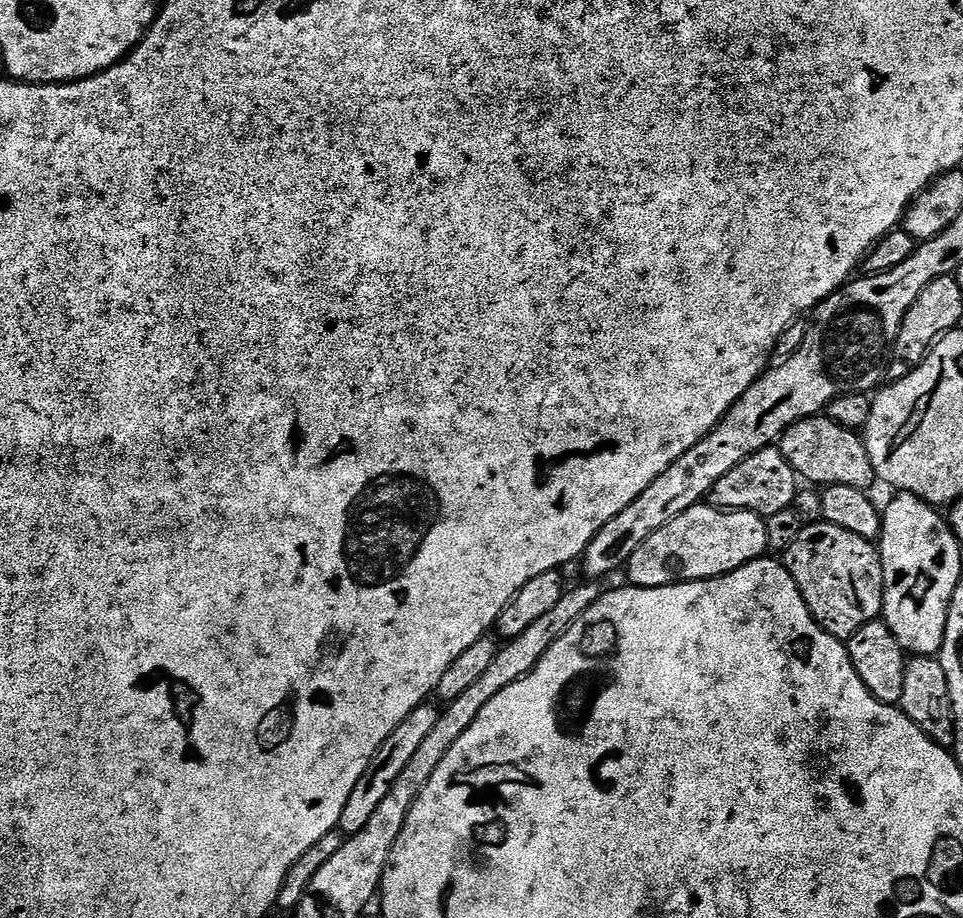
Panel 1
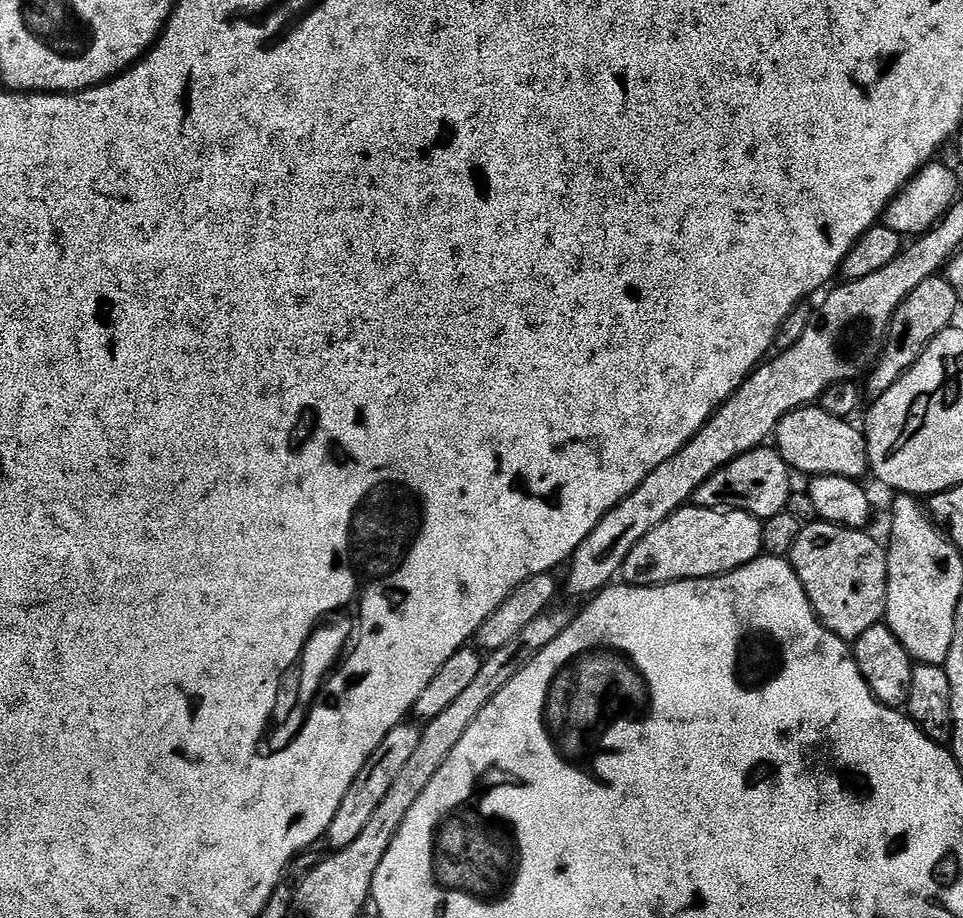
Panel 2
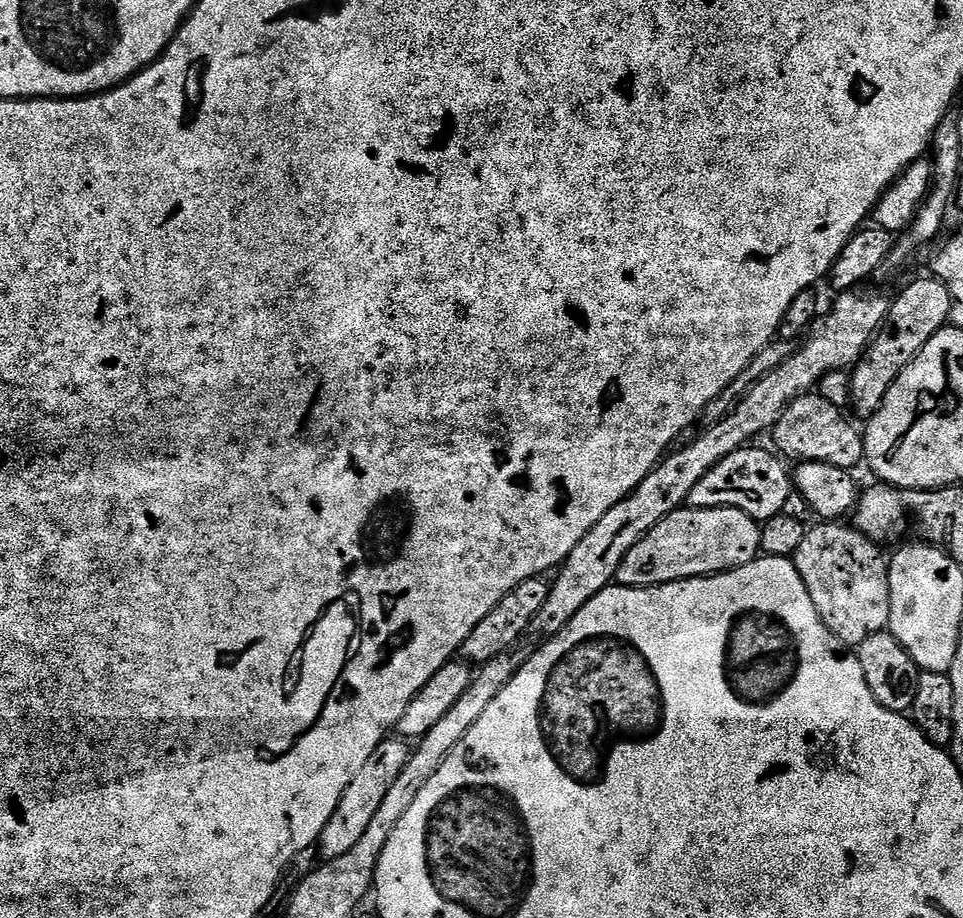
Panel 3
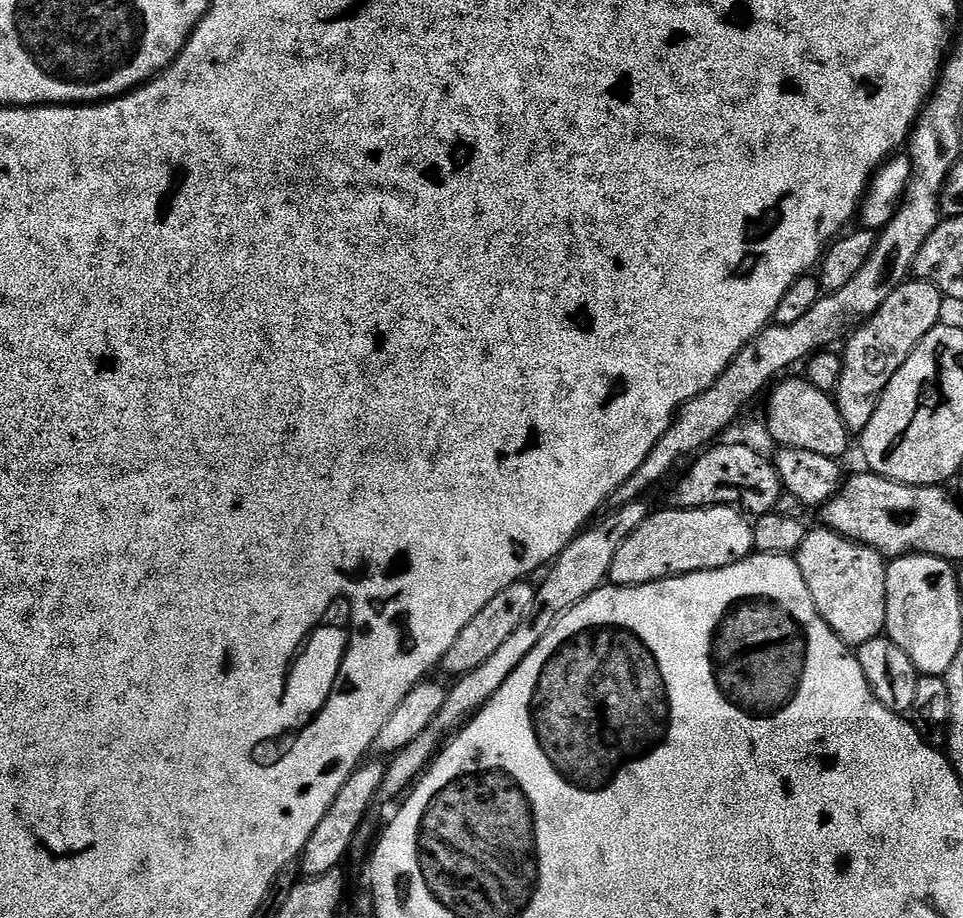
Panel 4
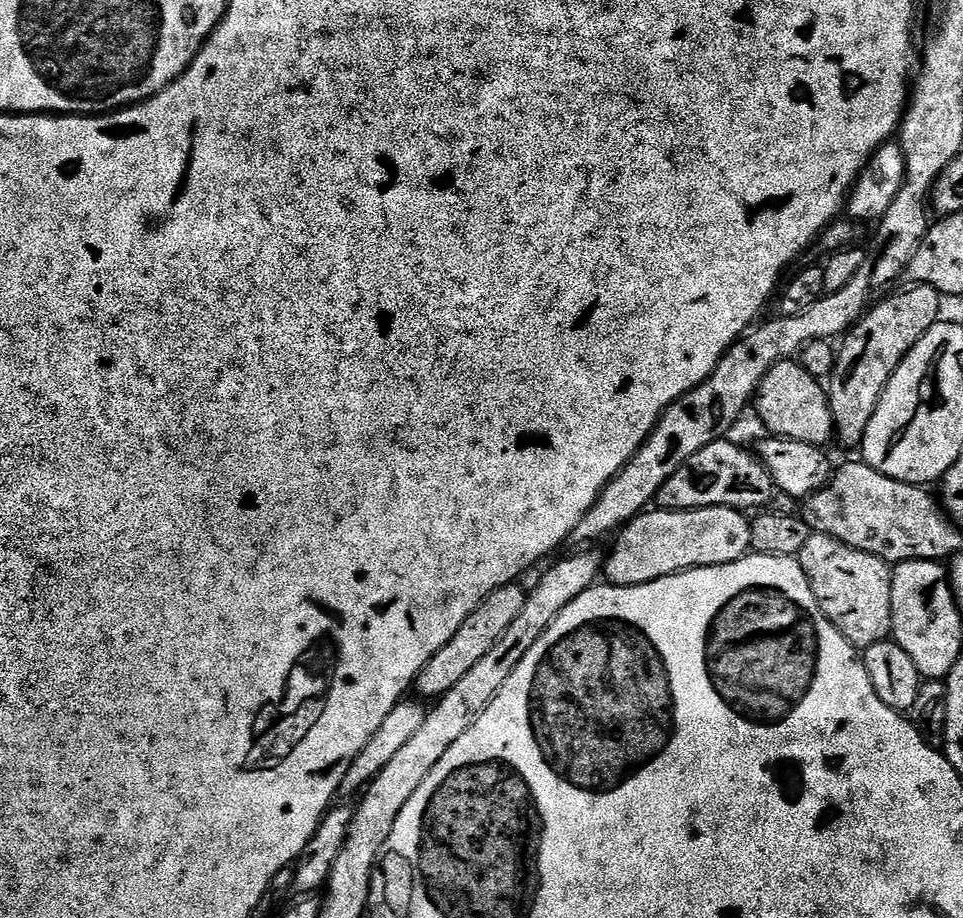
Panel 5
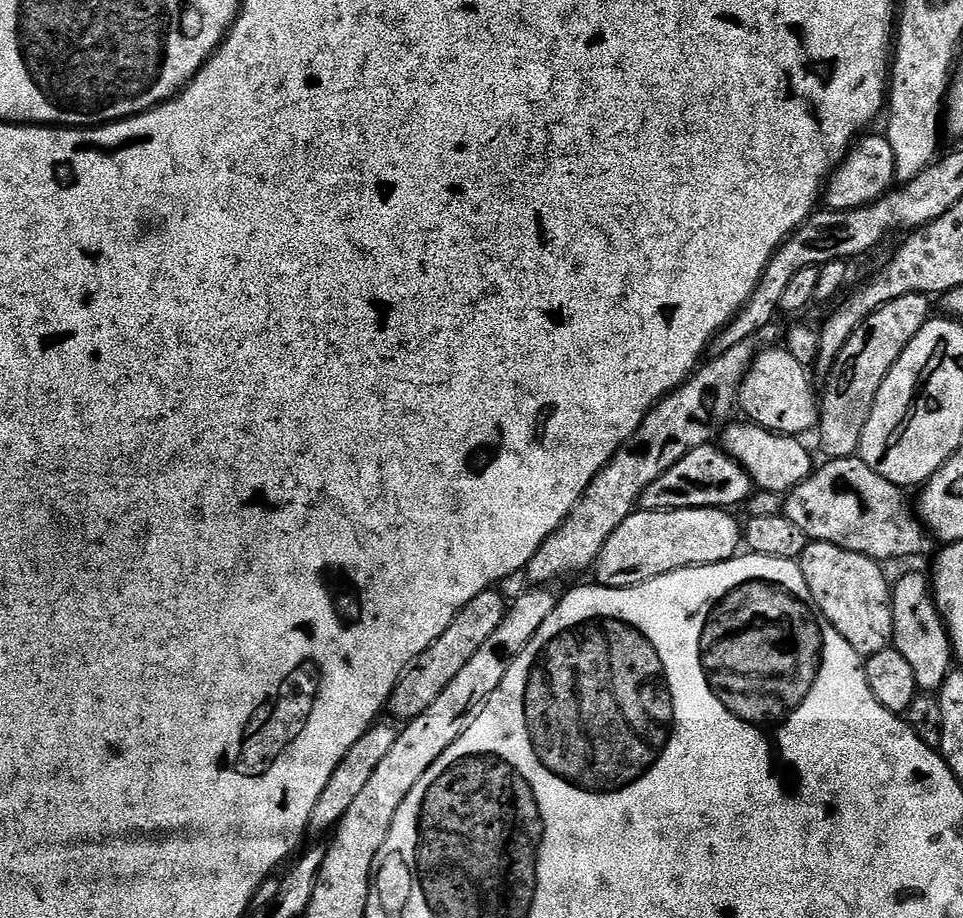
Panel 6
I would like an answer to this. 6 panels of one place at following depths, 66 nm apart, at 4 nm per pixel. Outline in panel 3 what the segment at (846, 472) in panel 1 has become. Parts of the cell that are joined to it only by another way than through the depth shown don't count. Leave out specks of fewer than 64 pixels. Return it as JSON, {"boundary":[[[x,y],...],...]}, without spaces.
{"boundary":[[[805,394],[789,401],[777,417],[776,427],[770,432],[770,437],[776,443],[775,451],[789,461],[792,459],[792,462],[809,460],[855,469],[855,464],[864,460],[864,437],[858,428],[856,432],[855,426],[844,415],[841,408],[830,406],[830,402],[819,394]]]}

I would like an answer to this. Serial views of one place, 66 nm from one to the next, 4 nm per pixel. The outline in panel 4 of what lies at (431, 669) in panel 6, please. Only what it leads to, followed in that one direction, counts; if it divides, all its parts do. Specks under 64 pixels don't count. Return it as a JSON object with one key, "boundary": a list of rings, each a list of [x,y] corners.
{"boundary":[[[519,580],[503,588],[490,601],[490,606],[484,607],[462,629],[462,634],[458,634],[458,642],[454,642],[454,646],[450,646],[450,650],[446,650],[442,661],[442,668],[445,668],[452,675],[452,678],[459,678],[470,674],[474,670],[478,670],[478,666],[482,666],[482,662],[487,662],[506,643],[506,638],[510,638],[510,634],[514,634],[514,630],[518,630],[518,626],[522,626],[525,618],[536,609],[534,606],[536,590],[537,585],[528,580]]]}

